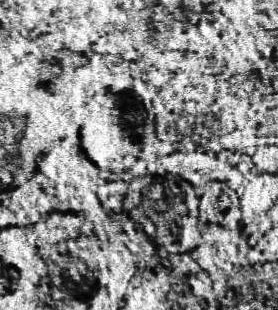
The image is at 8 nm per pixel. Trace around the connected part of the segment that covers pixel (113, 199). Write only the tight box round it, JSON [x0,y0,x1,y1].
[99,181,127,209]

